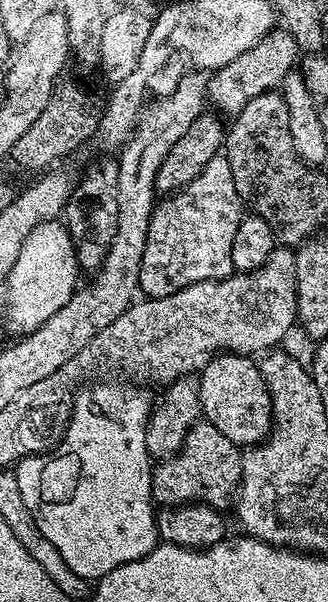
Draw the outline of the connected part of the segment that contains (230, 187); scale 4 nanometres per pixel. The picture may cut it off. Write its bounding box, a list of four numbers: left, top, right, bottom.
[139,154,243,297]

